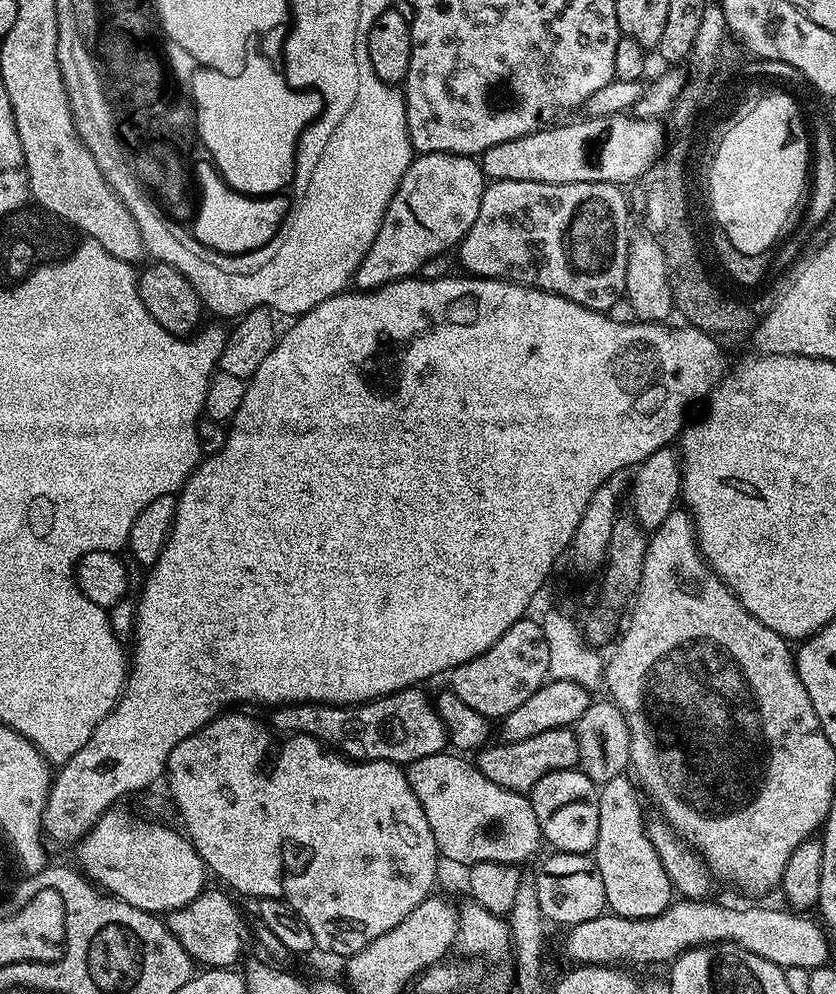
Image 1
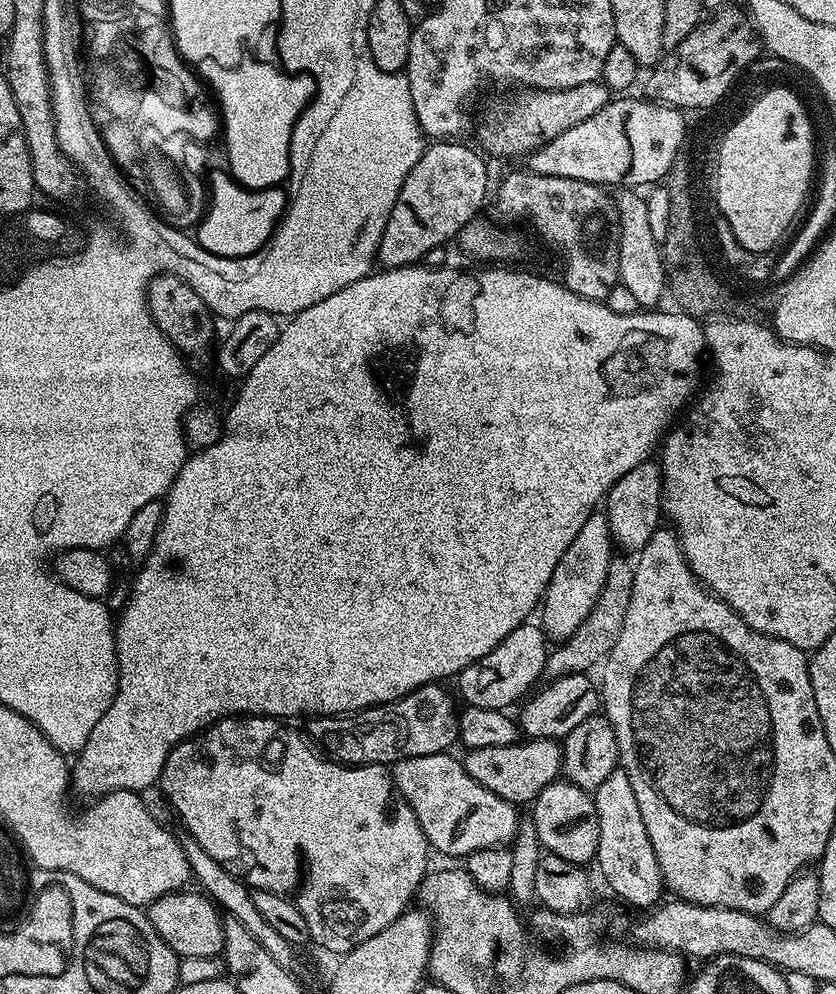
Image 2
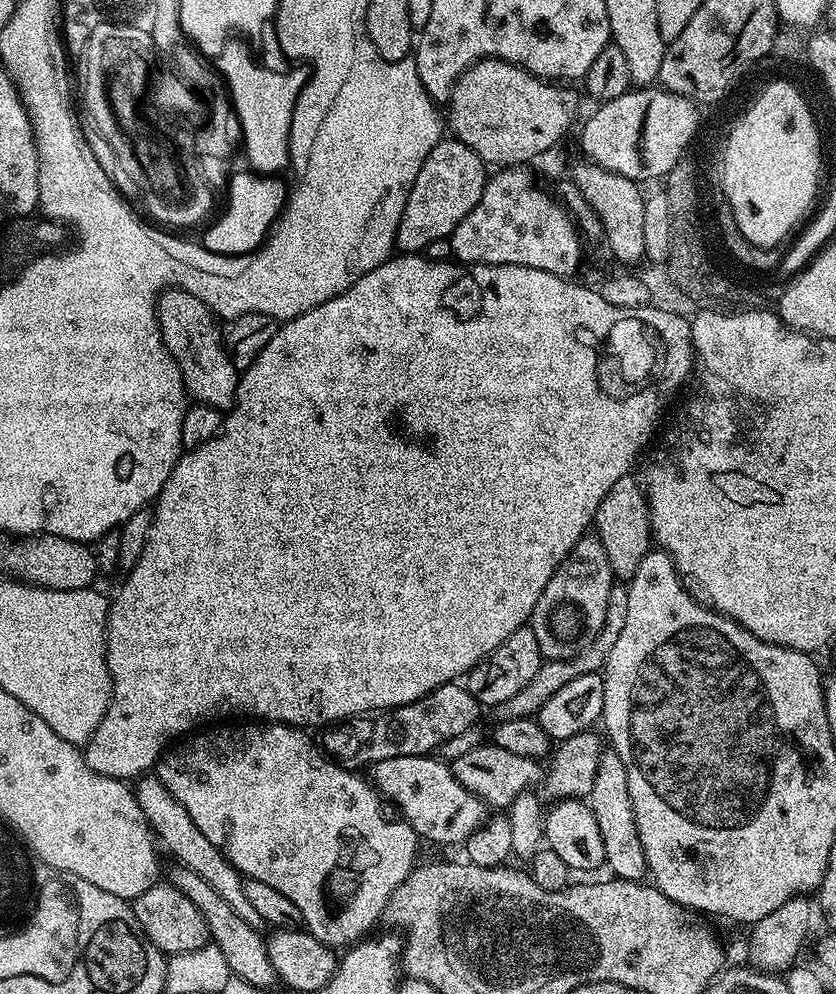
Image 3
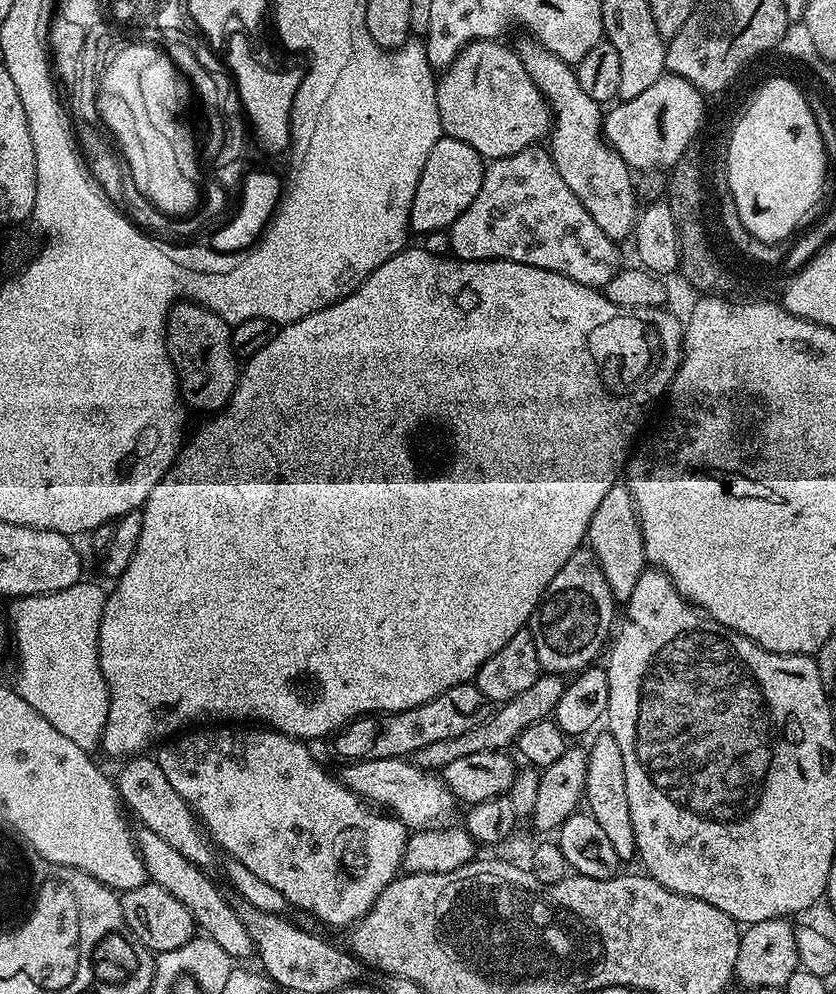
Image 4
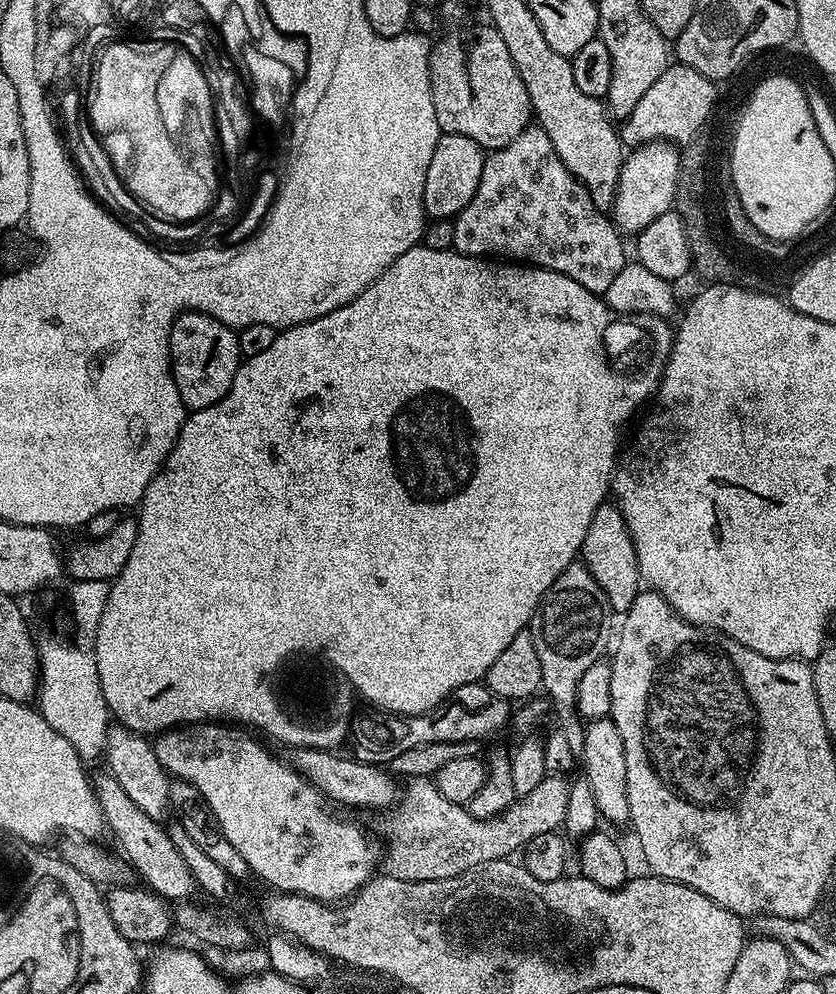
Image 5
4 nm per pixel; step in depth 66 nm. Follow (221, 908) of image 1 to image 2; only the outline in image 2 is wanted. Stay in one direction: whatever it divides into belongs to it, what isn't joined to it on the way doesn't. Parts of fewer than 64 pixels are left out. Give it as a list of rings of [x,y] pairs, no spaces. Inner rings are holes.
[[[188,891],[171,892],[147,905],[146,915],[150,926],[154,926],[154,930],[158,930],[158,934],[162,938],[162,942],[166,942],[166,946],[170,946],[170,950],[174,950],[176,955],[185,961],[208,960],[211,956],[219,957],[224,951],[224,916],[221,909],[203,891]]]

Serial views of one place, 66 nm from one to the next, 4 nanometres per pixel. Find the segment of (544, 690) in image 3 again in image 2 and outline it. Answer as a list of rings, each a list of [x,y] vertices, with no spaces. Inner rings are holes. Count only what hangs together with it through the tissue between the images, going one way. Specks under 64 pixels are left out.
[[[613,555],[606,571],[606,580],[602,583],[601,593],[594,602],[593,609],[586,616],[586,620],[577,628],[576,632],[561,648],[553,647],[548,654],[548,661],[544,667],[544,676],[549,681],[557,680],[563,676],[573,676],[576,672],[587,673],[588,668],[599,665],[607,660],[610,650],[614,650],[614,642],[622,635],[622,626],[626,626],[626,614],[630,610],[630,593],[634,590],[634,564],[627,555]]]

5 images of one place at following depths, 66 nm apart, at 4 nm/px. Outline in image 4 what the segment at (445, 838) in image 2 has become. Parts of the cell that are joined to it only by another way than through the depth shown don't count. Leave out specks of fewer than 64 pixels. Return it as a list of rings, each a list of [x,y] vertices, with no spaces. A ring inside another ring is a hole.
[[[395,756],[394,758],[370,758],[369,760],[353,760],[343,765],[345,768],[338,772],[339,779],[354,794],[358,794],[369,805],[380,810],[387,810],[396,819],[404,823],[405,828],[417,832],[427,828],[446,828],[453,823],[452,815],[458,809],[458,801],[450,794],[443,779],[435,772],[427,772],[425,768],[413,764],[411,759]]]

